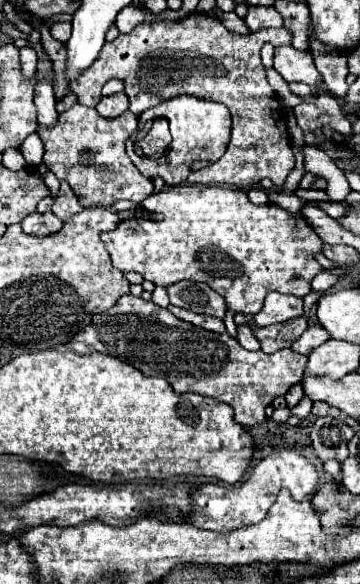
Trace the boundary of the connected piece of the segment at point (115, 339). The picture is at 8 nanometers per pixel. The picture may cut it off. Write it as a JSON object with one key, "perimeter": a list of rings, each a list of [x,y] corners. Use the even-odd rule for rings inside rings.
{"perimeter":[[[132,294],[122,296],[114,308],[92,316],[92,322],[74,340],[66,342],[66,348],[76,354],[102,352],[120,358],[146,376],[166,378],[174,392],[196,392],[230,404],[234,408],[234,420],[246,428],[266,420],[266,406],[298,384],[306,366],[306,356],[294,354],[290,348],[274,354],[244,350],[230,334],[216,334],[192,326],[170,316],[166,308]]]}

